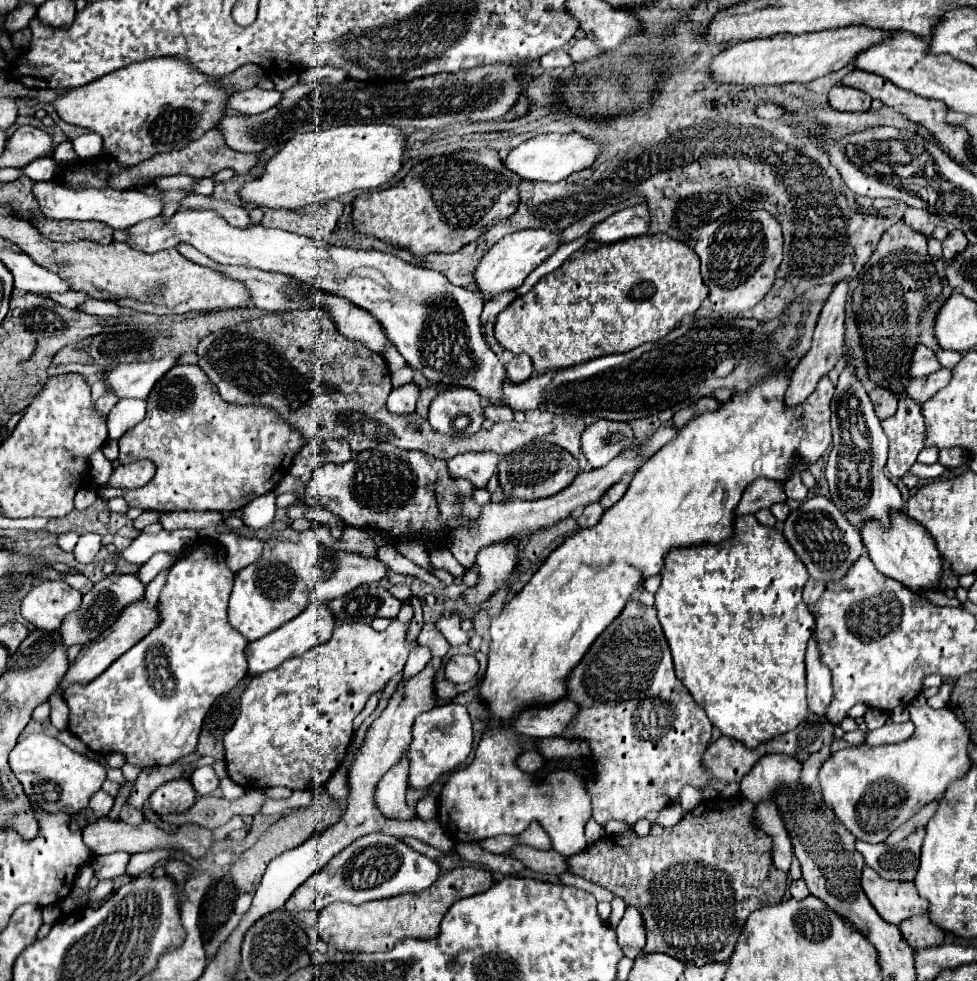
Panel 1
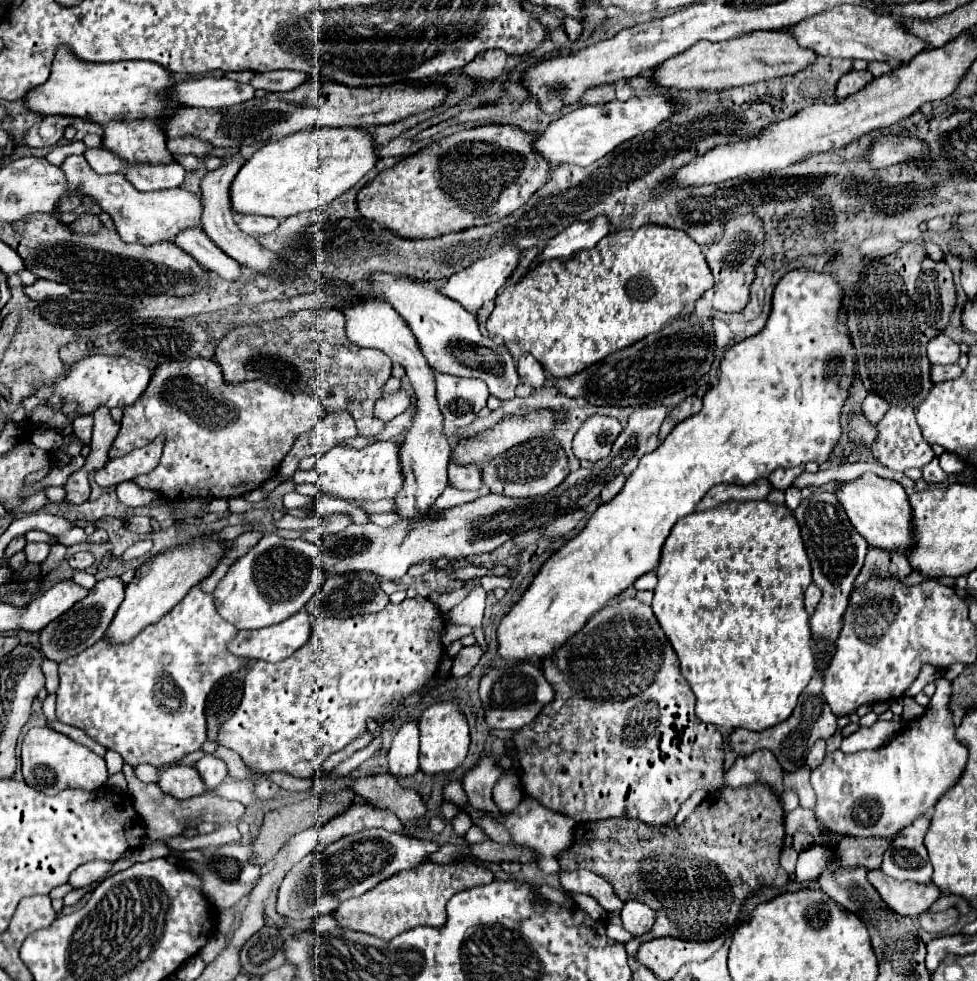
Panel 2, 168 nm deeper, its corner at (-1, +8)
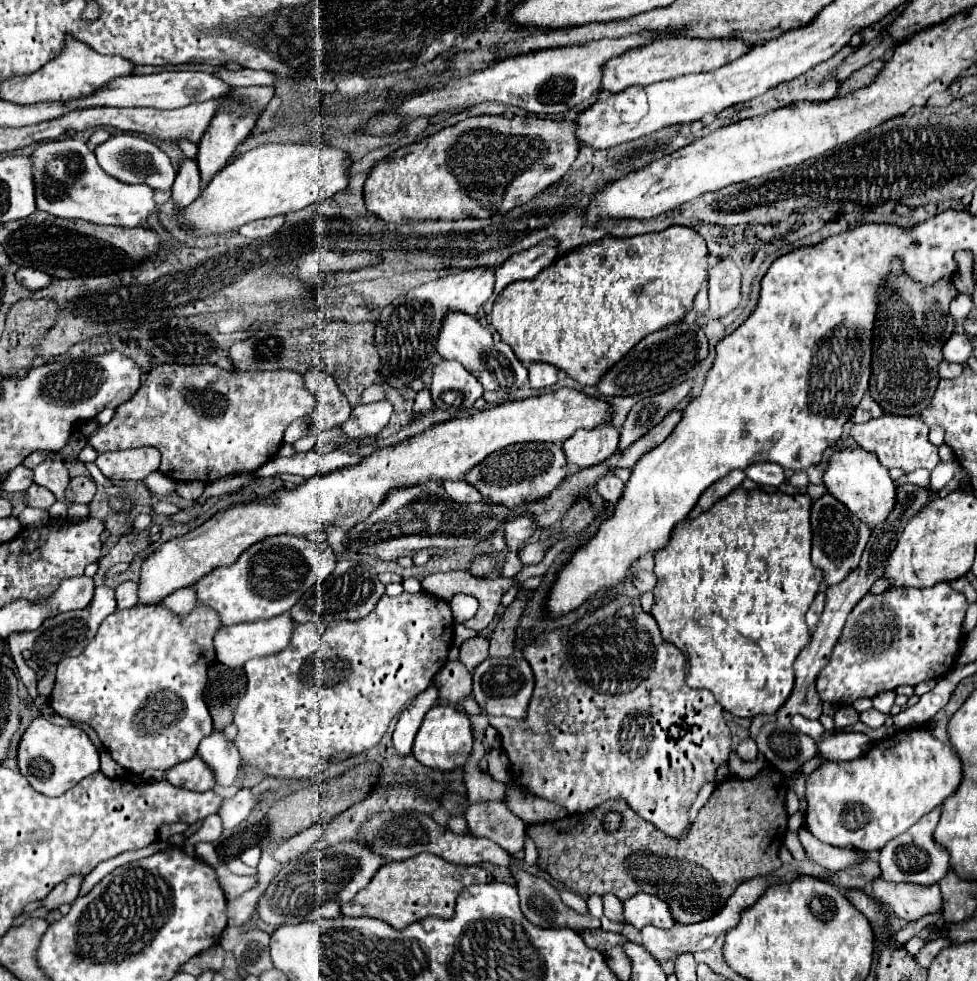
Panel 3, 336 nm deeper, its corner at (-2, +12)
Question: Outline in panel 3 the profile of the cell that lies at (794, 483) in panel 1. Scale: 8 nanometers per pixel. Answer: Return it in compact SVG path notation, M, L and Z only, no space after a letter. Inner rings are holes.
M753 464L751 468L745 470L747 478L761 486L781 486L785 482L783 468L779 464Z

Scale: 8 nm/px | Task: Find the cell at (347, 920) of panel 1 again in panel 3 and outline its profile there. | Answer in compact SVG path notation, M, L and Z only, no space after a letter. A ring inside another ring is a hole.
M419 854L401 862L385 864L375 874L375 880L371 880L371 884L367 884L367 888L363 888L363 892L359 892L355 900L341 906L341 914L349 918L379 918L391 928L403 930L427 916L451 918L455 912L455 900L465 886L489 883L491 880L493 876L480 865L462 866L445 862L439 856Z

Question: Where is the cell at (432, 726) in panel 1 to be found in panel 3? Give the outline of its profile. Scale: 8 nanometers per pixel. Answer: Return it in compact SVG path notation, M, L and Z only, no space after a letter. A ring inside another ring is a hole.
M433 706L427 714L425 720L415 736L415 744L413 744L413 756L427 768L433 770L455 770L461 768L471 752L471 744L473 744L473 734L471 734L471 722L469 718L459 712L457 708L451 706Z

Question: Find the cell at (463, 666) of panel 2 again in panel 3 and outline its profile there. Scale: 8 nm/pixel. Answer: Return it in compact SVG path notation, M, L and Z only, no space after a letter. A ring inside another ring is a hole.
M475 636L469 638L461 644L461 652L459 652L459 660L465 664L465 668L471 672L477 664L481 664L489 654L487 654L489 642L483 636Z

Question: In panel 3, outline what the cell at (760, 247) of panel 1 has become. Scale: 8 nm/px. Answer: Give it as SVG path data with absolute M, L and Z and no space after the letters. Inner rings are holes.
M723 258L719 260L719 264L711 270L709 274L709 282L707 282L707 288L709 288L709 312L707 316L699 316L697 322L703 326L707 320L719 320L723 316L727 316L731 310L735 310L741 302L741 272L737 268L737 264L731 260L731 258Z

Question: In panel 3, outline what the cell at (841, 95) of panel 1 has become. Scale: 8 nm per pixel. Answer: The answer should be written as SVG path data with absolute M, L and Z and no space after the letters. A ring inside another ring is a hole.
M873 62L857 72L851 74L851 78L847 78L841 86L839 86L839 94L847 94L849 90L855 90L855 88L865 88L867 84L871 84L871 80L877 76L877 72L883 68L883 62Z

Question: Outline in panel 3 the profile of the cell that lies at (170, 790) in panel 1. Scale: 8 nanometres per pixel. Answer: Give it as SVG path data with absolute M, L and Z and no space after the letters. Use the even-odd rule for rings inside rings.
M193 756L191 760L185 760L167 770L165 780L177 788L187 788L195 792L205 792L215 786L215 776L211 776L211 770L207 770L207 764L203 764L199 756Z

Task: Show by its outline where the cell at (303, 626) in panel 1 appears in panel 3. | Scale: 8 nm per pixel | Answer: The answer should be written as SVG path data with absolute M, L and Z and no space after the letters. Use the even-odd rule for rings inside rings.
M281 614L279 618L251 622L251 624L223 626L223 628L219 628L219 632L215 634L215 640L213 640L215 650L217 650L217 660L229 668L235 668L235 666L243 666L251 658L279 654L283 648L289 646L293 630L295 630L295 622L289 614Z

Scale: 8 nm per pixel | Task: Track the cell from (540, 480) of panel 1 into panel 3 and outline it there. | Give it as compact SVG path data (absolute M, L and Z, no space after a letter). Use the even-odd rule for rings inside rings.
M527 442L527 444L513 444L499 452L493 452L483 464L471 470L465 478L469 484L479 488L479 492L495 500L497 504L511 504L521 506L535 500L547 498L567 476L567 458L563 446L551 442Z

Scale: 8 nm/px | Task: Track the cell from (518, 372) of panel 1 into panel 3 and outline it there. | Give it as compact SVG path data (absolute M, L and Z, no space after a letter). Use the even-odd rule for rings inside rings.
M531 362L529 370L529 384L531 388L549 388L557 380L557 368L545 362Z

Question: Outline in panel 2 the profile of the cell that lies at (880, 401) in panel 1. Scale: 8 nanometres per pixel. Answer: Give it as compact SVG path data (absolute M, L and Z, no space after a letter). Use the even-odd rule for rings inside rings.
M868 394L866 400L862 402L862 412L866 416L866 420L870 420L870 424L878 424L882 420L882 416L888 412L888 402L884 402L880 396L876 394Z

